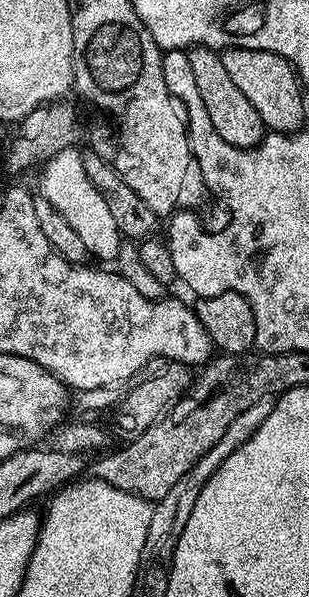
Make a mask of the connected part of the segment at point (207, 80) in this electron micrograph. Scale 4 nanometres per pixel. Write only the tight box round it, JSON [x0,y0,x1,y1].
[188,46,268,148]

